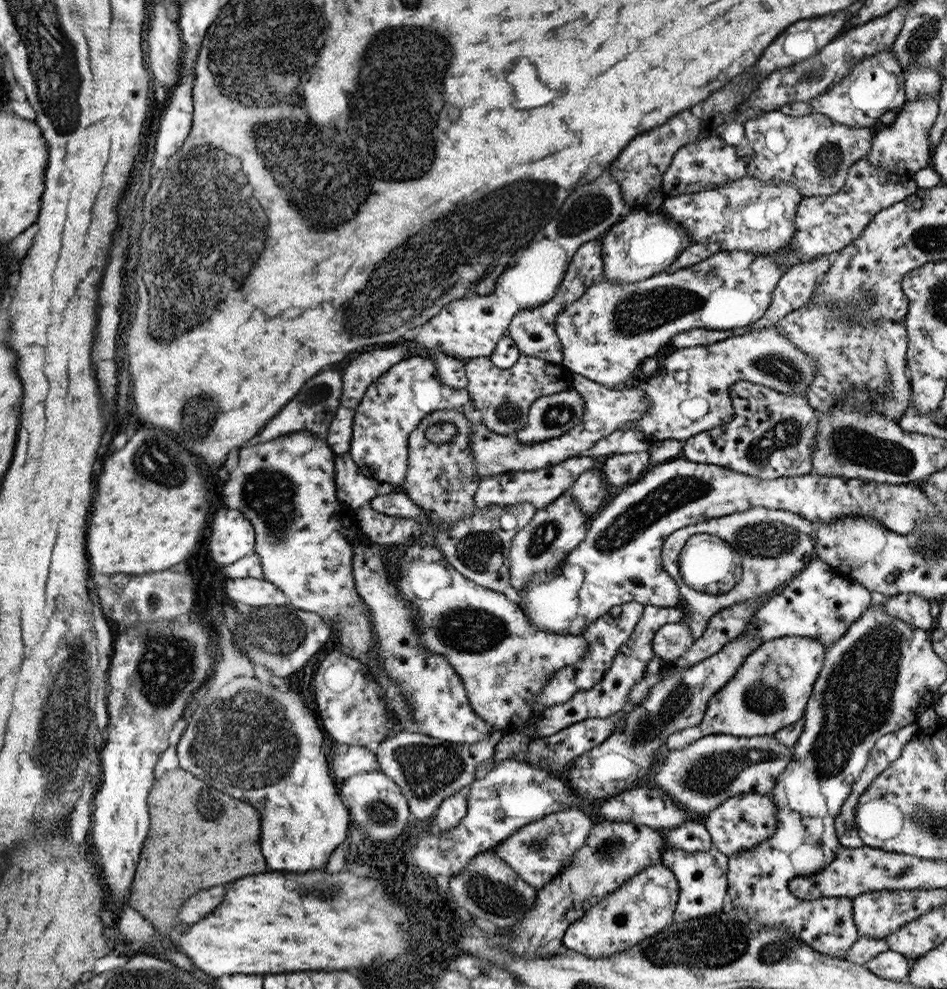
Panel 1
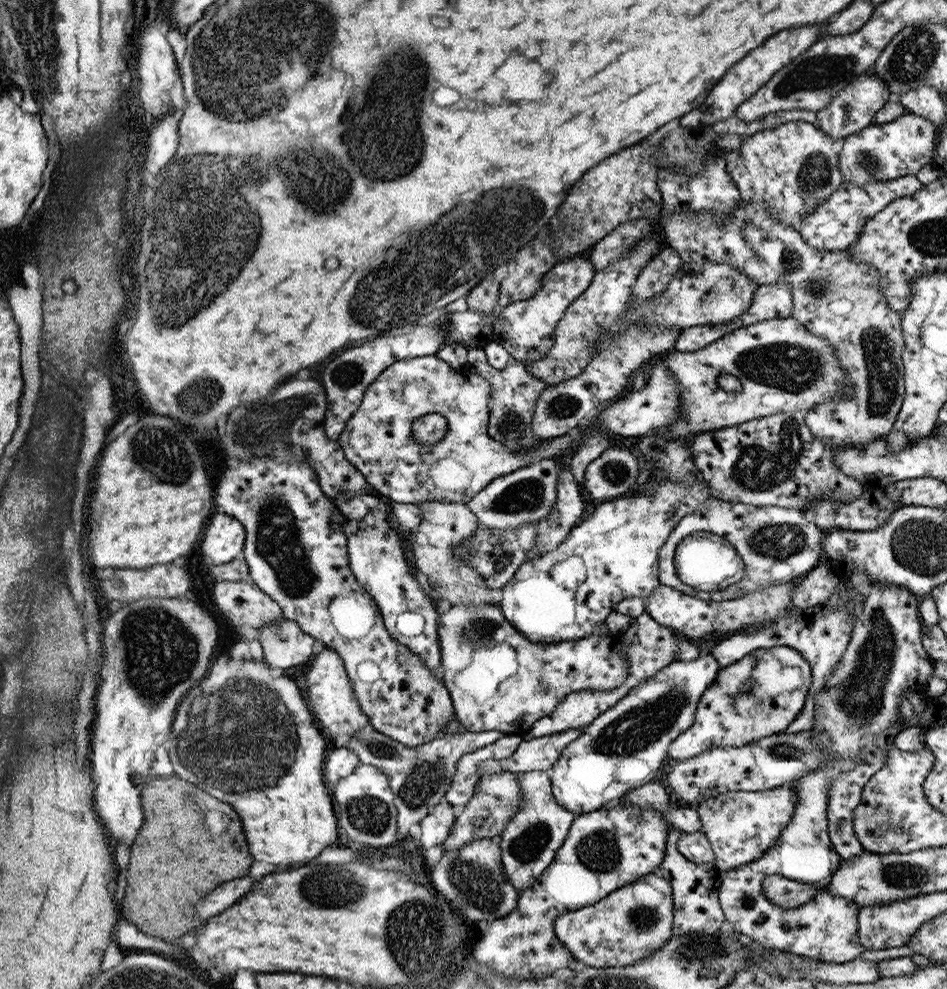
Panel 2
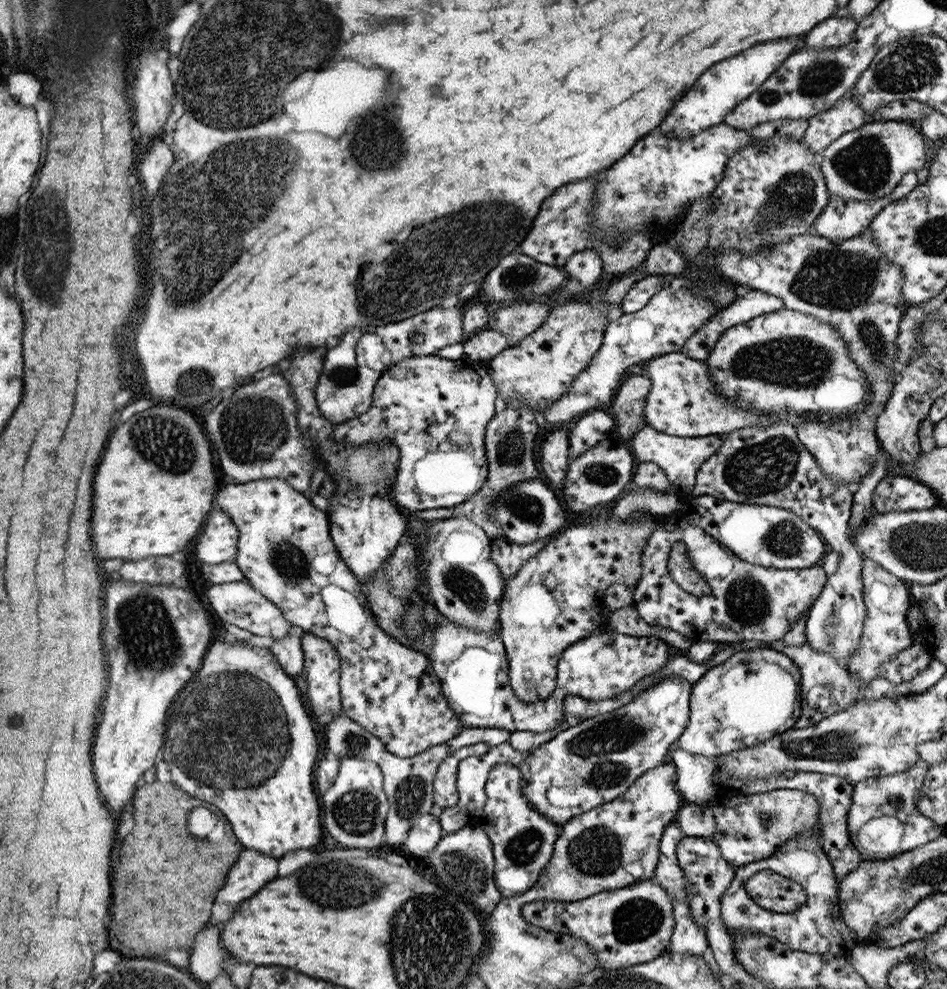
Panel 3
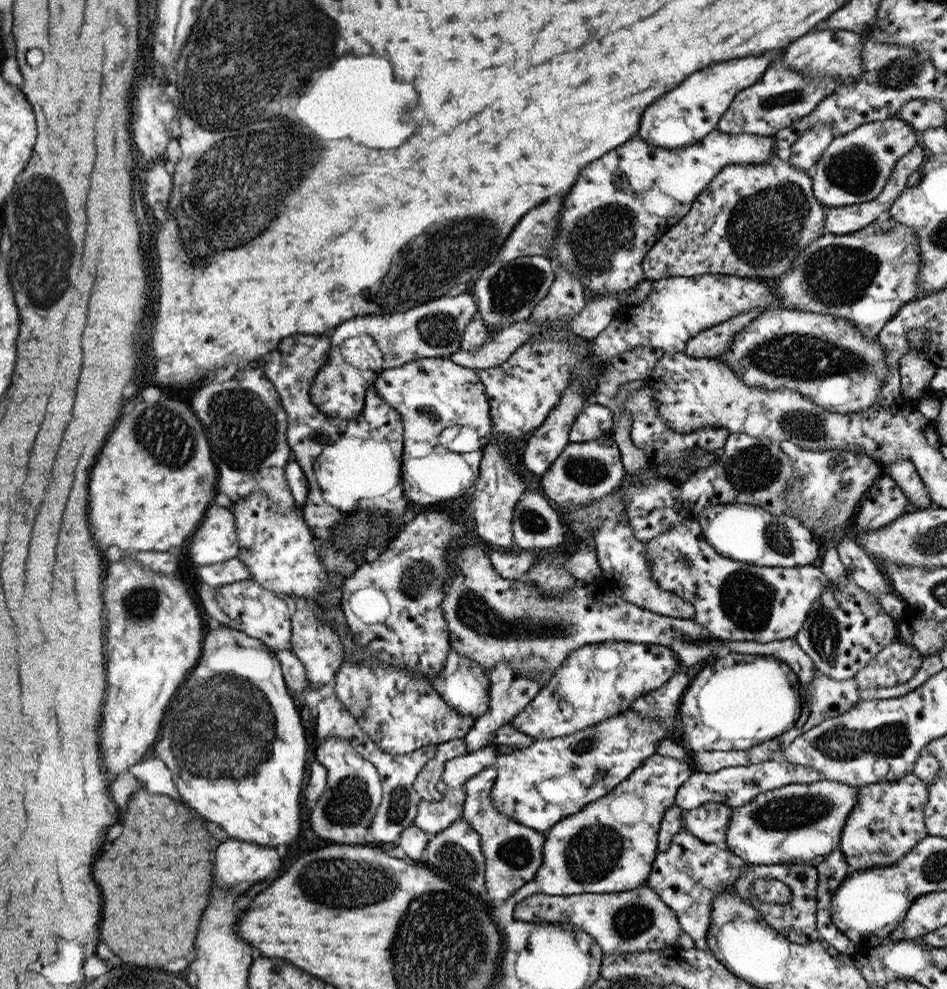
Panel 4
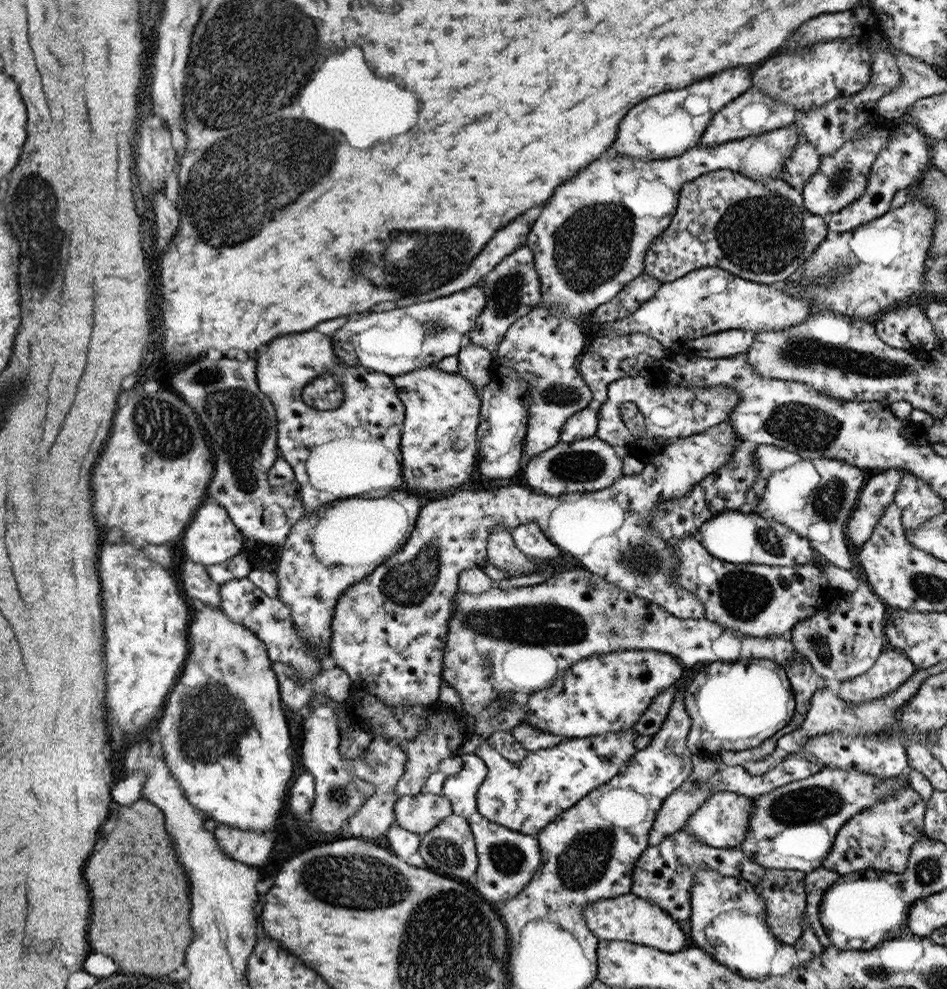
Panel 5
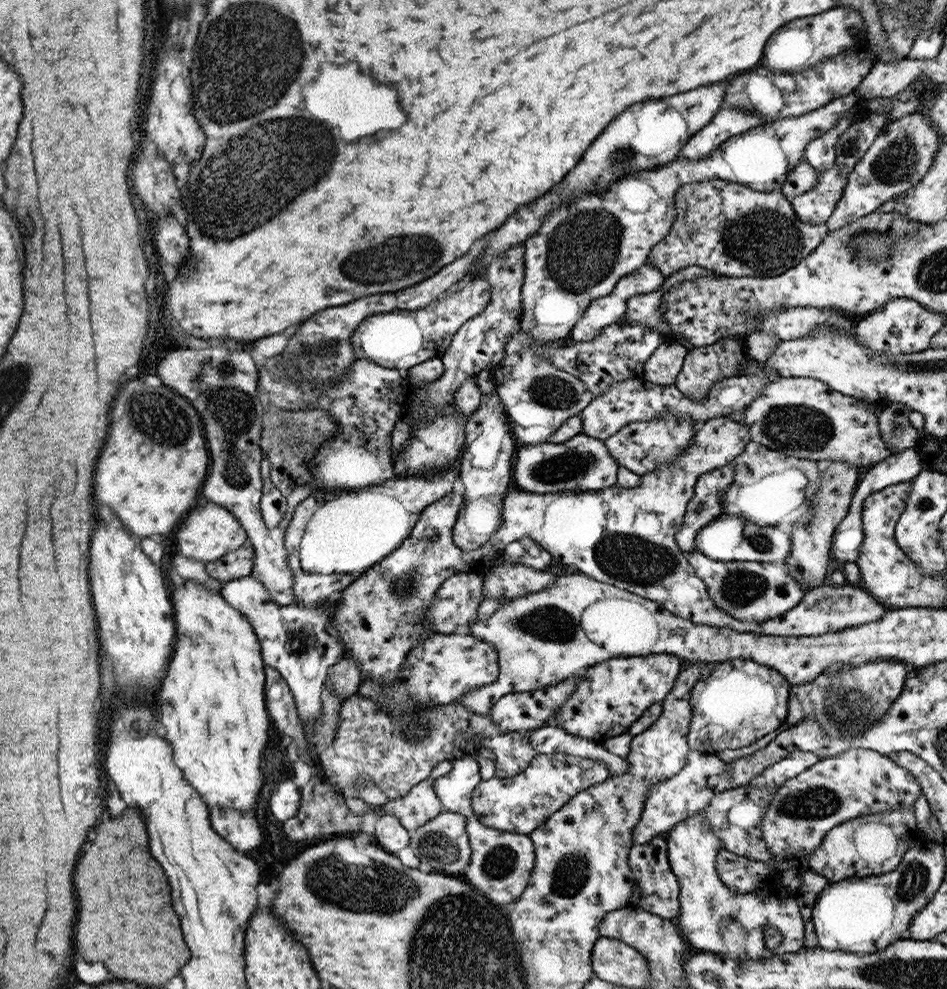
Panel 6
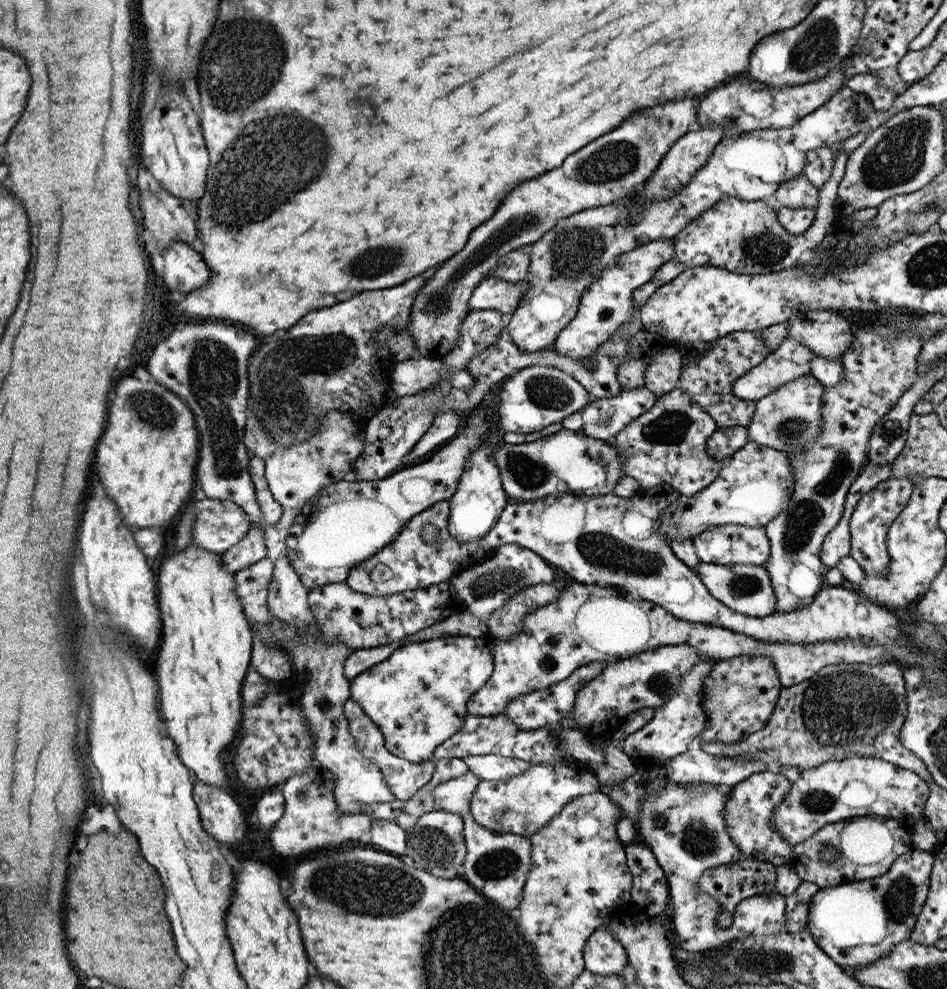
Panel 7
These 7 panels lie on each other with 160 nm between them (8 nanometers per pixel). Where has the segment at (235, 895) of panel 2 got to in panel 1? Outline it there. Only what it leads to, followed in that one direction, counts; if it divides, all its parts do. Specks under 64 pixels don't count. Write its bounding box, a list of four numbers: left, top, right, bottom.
[180,886,226,924]

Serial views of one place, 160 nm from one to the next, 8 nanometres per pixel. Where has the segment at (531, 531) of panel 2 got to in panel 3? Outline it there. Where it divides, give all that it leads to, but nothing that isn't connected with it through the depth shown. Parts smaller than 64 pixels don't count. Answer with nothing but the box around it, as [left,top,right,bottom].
[490,536,549,581]

